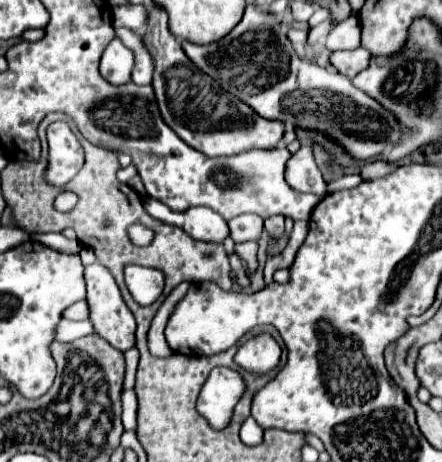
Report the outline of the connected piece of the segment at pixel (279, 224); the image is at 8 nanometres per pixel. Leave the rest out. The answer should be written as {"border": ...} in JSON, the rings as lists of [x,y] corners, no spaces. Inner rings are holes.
{"border":[[[282,215],[270,217],[270,219],[266,221],[266,231],[268,231],[270,235],[274,235],[274,237],[284,235],[284,217],[282,217]]]}

